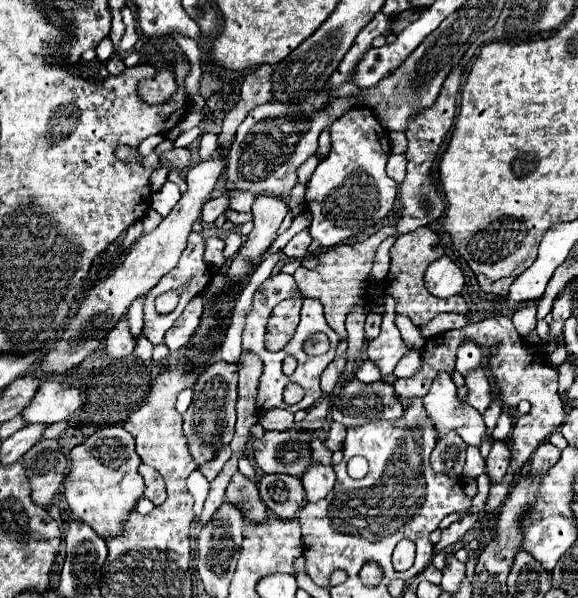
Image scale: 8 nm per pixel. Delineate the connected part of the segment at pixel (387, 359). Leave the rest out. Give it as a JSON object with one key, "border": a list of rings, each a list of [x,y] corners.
{"border":[[[387,296],[384,306],[386,306],[386,314],[384,314],[382,330],[380,330],[378,338],[368,344],[366,352],[368,352],[368,358],[380,368],[382,376],[390,376],[396,362],[406,352],[410,352],[410,348],[404,344],[404,340],[402,340],[402,336],[394,324],[395,299],[392,296]]]}

